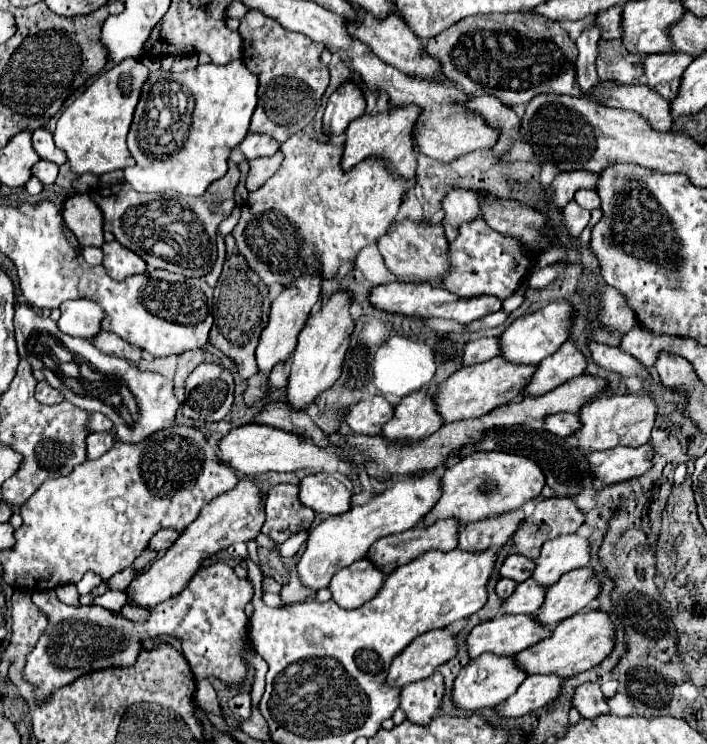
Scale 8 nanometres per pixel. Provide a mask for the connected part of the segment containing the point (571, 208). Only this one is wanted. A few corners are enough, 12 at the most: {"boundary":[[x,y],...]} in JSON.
{"boundary":[[571,201],[563,209],[567,235],[573,239],[587,227],[591,213]]}

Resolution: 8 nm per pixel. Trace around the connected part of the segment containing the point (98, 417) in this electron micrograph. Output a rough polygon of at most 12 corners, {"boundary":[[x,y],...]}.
{"boundary":[[89,413],[87,431],[111,431],[113,423],[107,415]]}

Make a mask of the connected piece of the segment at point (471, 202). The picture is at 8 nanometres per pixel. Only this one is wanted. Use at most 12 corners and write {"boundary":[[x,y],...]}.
{"boundary":[[451,191],[443,199],[449,241],[479,215],[479,193]]}

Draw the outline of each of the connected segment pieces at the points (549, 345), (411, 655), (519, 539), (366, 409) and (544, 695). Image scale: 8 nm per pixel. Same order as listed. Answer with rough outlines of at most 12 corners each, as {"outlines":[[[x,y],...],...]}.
{"outlines":[[[553,301],[499,337],[515,365],[541,363],[569,337],[571,305]],[[427,631],[395,655],[387,685],[401,689],[455,657],[455,635]],[[569,497],[535,505],[513,535],[515,553],[537,559],[545,541],[575,533],[583,515]],[[383,397],[353,405],[341,425],[351,433],[379,435],[393,417]],[[529,675],[495,705],[503,719],[527,715],[559,695],[555,675]]]}

